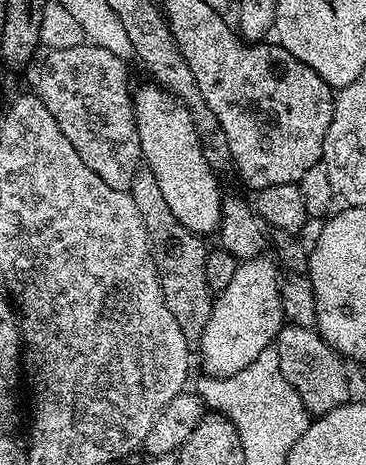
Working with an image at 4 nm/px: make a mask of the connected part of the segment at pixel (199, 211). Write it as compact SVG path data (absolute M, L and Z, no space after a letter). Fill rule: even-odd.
M147 83L132 93L134 122L140 135L140 151L145 168L156 175L156 183L164 195L172 215L199 235L213 234L221 223L221 205L224 190L218 186L219 174L208 165L201 154L200 139L196 135L192 116L160 85Z

